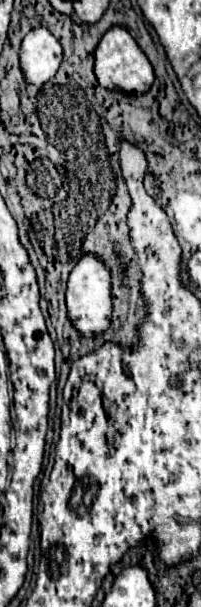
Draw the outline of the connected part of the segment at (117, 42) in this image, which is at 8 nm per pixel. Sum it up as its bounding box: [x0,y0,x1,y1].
[95,26,153,94]

